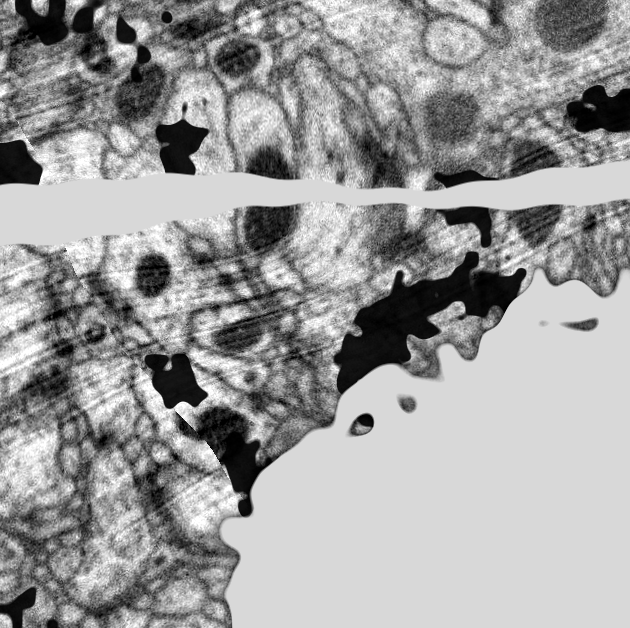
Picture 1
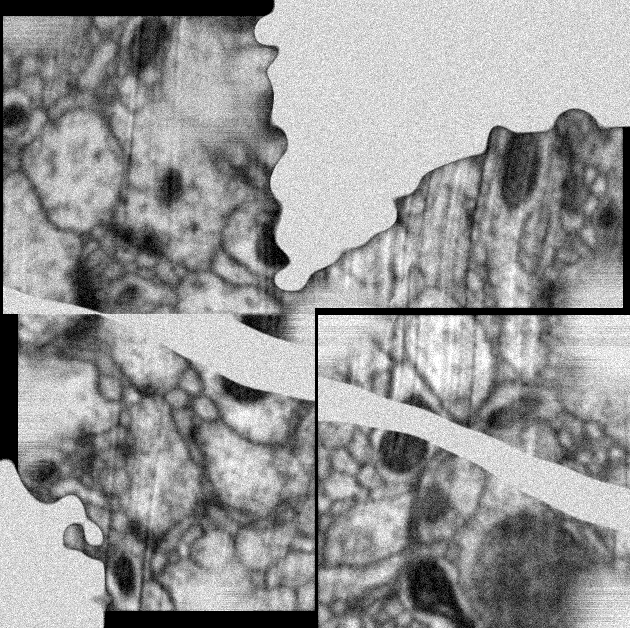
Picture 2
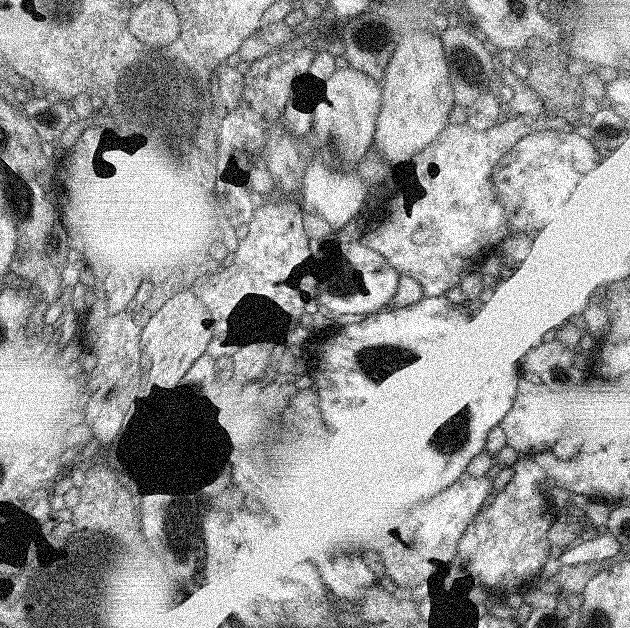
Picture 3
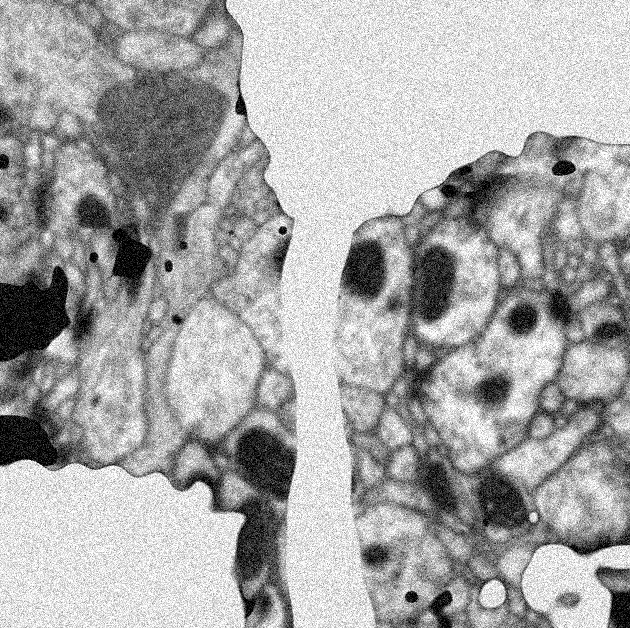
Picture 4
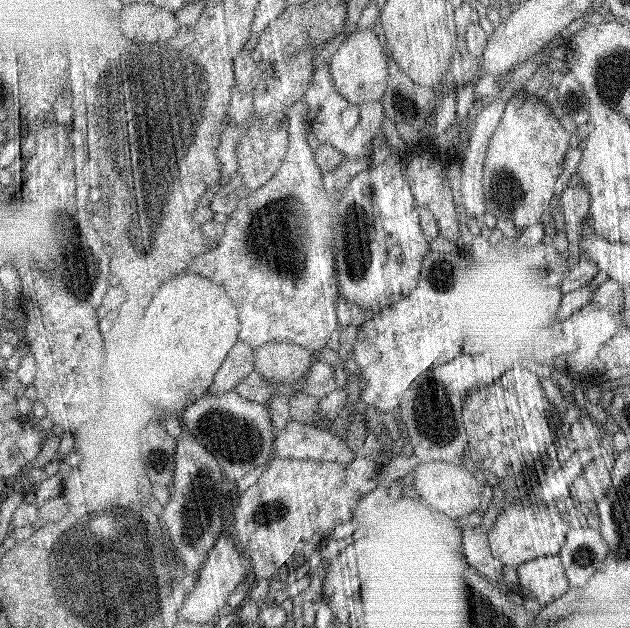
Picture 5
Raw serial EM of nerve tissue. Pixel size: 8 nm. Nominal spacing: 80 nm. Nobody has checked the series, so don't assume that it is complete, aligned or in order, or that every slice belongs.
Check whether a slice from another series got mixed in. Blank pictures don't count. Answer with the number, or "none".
none

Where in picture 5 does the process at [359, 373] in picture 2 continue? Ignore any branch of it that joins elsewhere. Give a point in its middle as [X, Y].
[283, 364]

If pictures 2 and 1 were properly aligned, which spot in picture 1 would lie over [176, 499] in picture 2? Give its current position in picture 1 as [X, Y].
[139, 558]

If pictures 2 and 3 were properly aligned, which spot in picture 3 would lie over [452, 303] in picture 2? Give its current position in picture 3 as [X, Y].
[164, 311]

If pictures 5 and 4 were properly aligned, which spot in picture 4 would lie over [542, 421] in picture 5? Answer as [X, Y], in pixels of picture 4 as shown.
[623, 494]

